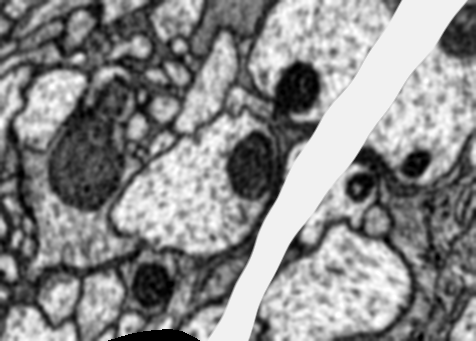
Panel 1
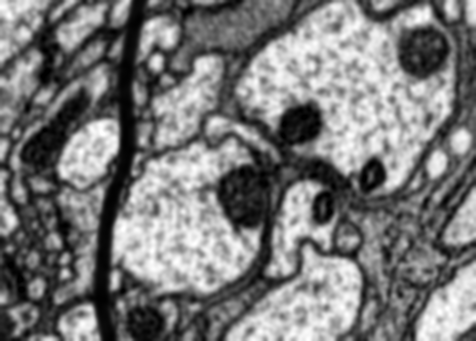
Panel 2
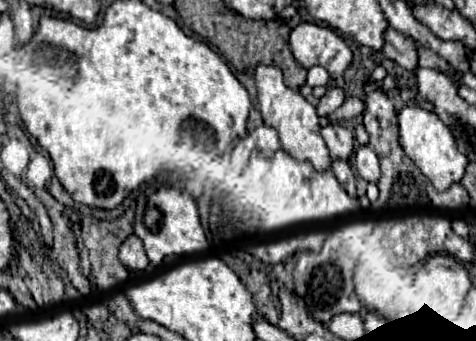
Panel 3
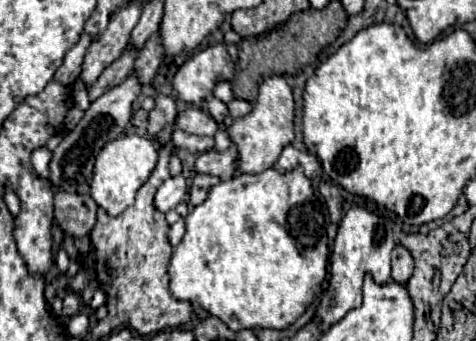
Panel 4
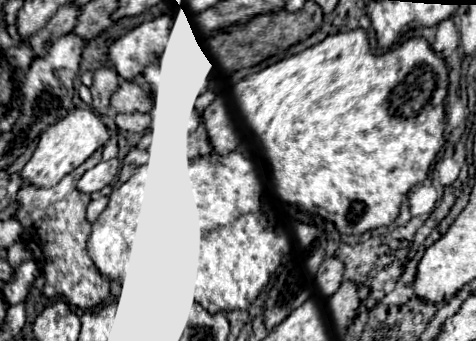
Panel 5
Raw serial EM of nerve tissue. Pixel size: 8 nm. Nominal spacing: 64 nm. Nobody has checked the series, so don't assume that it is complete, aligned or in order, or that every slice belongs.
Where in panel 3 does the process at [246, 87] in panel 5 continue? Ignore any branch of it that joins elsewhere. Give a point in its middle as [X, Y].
[125, 105]

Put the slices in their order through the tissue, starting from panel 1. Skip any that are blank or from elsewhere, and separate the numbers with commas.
1, 3, 2, 4, 5

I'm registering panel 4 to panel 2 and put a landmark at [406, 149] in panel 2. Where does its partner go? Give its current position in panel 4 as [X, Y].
[446, 180]

